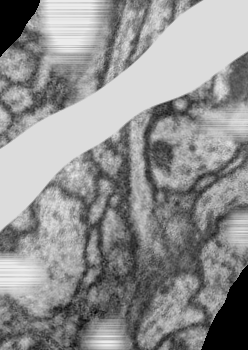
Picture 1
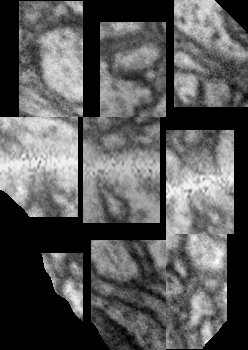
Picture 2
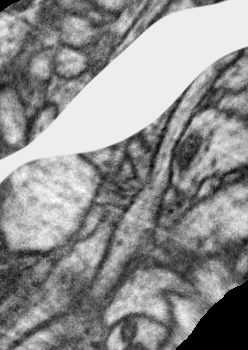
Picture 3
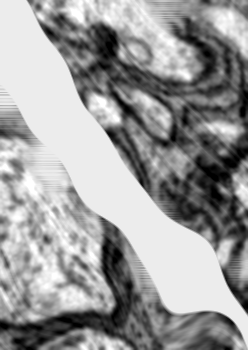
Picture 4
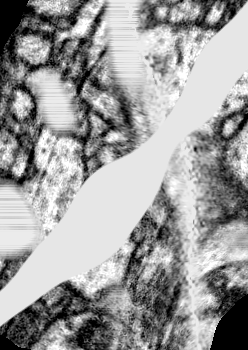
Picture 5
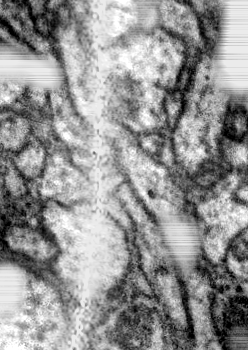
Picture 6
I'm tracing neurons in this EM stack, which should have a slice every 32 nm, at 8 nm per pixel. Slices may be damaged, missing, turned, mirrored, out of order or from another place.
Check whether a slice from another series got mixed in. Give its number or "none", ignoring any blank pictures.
4

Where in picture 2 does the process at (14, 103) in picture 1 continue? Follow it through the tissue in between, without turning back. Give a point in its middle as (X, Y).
(186, 86)

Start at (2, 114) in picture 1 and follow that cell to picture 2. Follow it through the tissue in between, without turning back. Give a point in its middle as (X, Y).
(180, 61)

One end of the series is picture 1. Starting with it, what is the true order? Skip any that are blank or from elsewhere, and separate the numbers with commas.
1, 5, 3, 6, 2

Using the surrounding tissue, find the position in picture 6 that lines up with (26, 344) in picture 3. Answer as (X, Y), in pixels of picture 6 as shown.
(199, 342)

